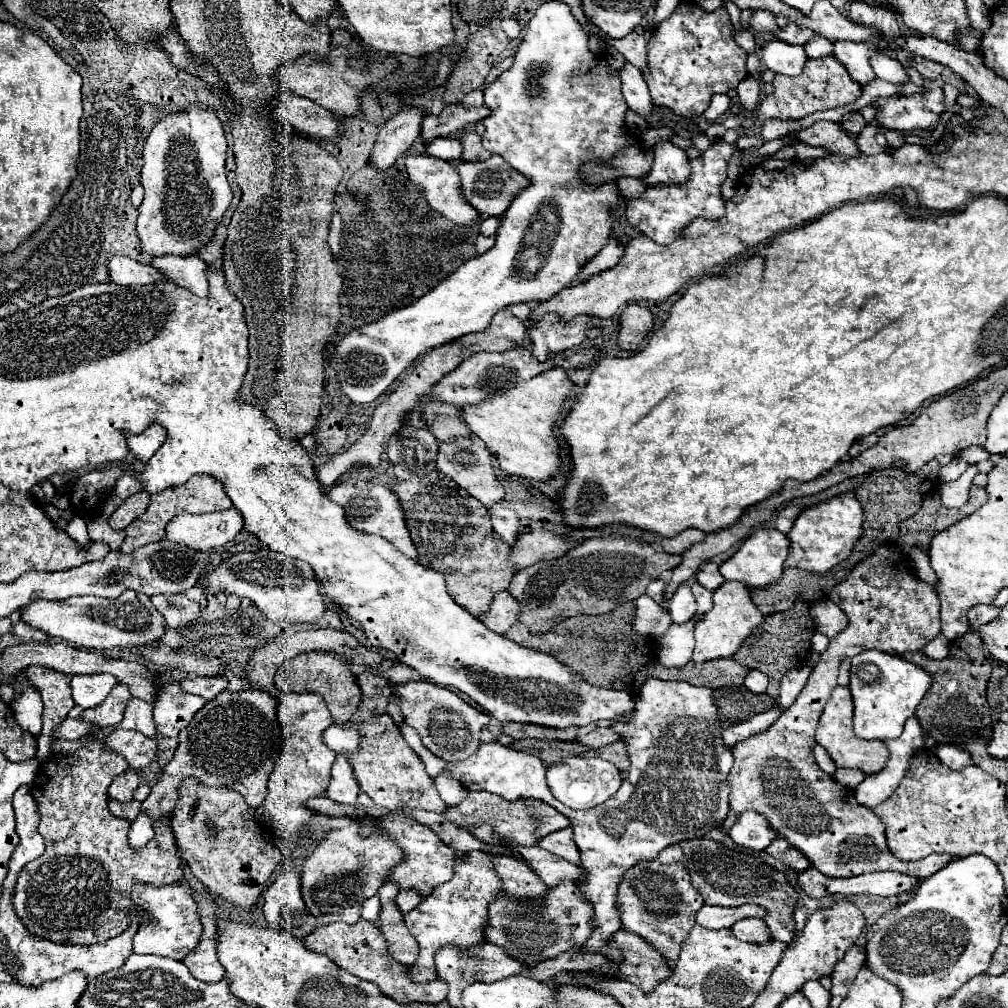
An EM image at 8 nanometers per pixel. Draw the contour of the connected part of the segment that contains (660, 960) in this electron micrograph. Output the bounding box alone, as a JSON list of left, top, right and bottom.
[612,929,672,993]

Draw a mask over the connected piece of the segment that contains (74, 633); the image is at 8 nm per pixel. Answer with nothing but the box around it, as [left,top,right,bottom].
[20,591,166,649]

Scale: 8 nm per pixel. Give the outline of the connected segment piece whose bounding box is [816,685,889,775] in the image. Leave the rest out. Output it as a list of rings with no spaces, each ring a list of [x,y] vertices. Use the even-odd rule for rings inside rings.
[[[840,685],[834,687],[830,701],[824,707],[824,713],[822,713],[818,729],[816,729],[816,741],[818,741],[818,745],[822,745],[832,755],[832,759],[836,761],[838,767],[858,767],[866,775],[877,773],[880,769],[883,769],[889,757],[884,741],[862,741],[854,735],[850,689],[840,687]]]

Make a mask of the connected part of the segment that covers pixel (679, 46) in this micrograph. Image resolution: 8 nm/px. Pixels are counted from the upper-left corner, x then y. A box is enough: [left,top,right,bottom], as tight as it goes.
[644,1,748,117]

